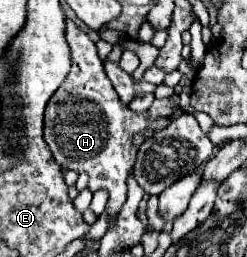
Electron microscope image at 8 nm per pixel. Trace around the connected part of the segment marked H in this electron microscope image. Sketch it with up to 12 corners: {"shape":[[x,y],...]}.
{"shape":[[72,20],[72,66],[44,112],[64,170],[108,192],[116,222],[134,170],[134,134],[170,120],[124,106],[96,44]]}

